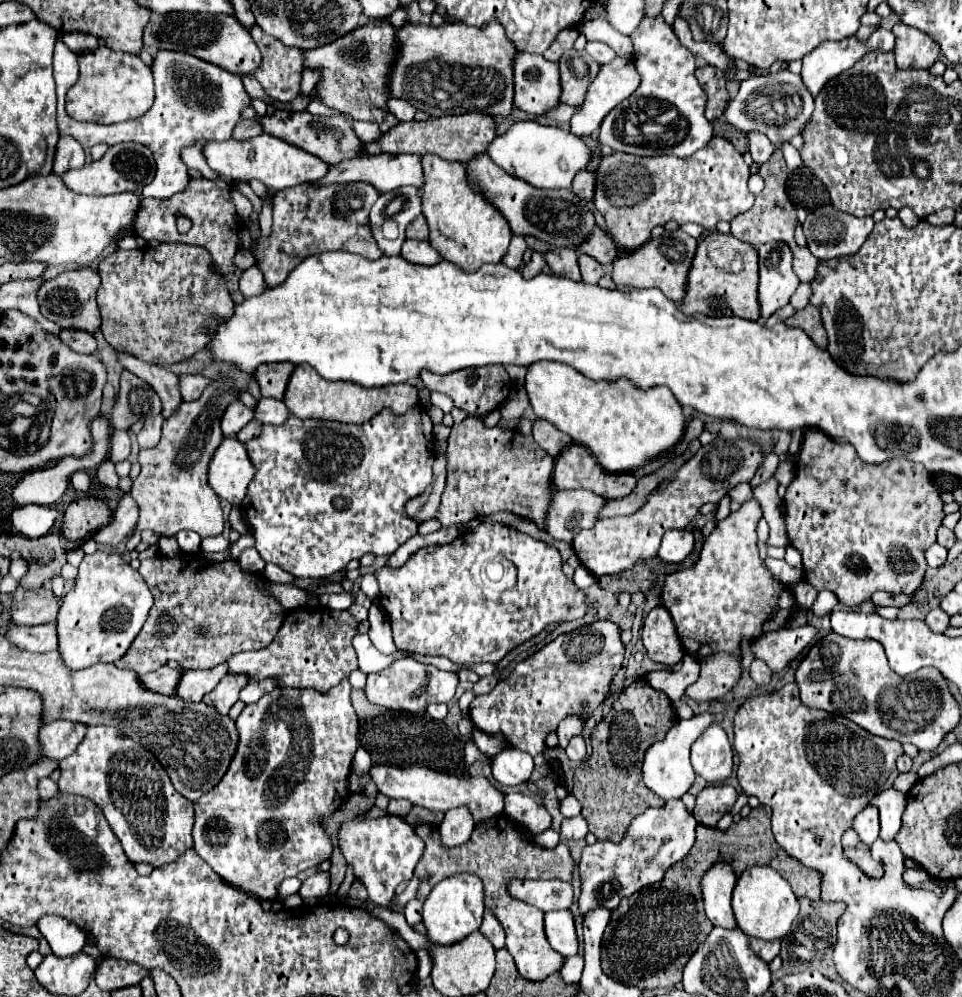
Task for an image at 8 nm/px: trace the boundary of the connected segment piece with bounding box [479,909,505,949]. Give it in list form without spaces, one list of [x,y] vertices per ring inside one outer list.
[[[487,909],[485,915],[483,915],[483,925],[479,929],[491,943],[495,949],[501,949],[505,945],[505,933],[503,933],[503,927],[499,925],[499,919]]]

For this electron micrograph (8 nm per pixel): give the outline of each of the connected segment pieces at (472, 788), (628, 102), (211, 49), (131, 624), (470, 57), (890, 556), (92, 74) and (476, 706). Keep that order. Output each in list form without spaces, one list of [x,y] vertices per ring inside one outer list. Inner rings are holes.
[[[373,765],[371,777],[377,783],[379,793],[391,799],[409,799],[413,805],[421,805],[429,811],[439,811],[439,813],[447,813],[449,809],[455,809],[455,807],[467,807],[475,823],[497,817],[503,811],[503,793],[495,789],[483,775],[465,779],[465,777],[443,775],[427,767],[399,769],[399,767],[389,767],[389,765]]]
[[[663,15],[643,17],[639,27],[631,33],[631,39],[635,45],[633,63],[641,77],[641,85],[605,117],[599,141],[613,151],[633,155],[693,155],[713,137],[713,125],[705,119],[707,95],[693,75],[693,53],[679,43]]]
[[[151,13],[147,27],[143,29],[143,47],[147,49],[183,49],[203,61],[211,61],[229,73],[247,75],[261,63],[261,53],[237,17],[229,15],[205,15],[205,13]]]
[[[97,551],[95,555],[85,555],[79,565],[79,575],[75,579],[75,585],[63,597],[57,615],[57,641],[59,641],[57,649],[63,657],[63,663],[69,669],[85,669],[99,661],[115,663],[119,657],[123,657],[123,653],[127,653],[131,641],[135,641],[151,605],[153,605],[153,595],[147,589],[147,583],[143,581],[141,573],[135,571],[119,553]]]
[[[489,21],[483,27],[467,27],[461,22],[445,23],[441,27],[405,23],[395,33],[397,57],[391,63],[389,95],[413,103],[415,109],[429,113],[431,117],[441,115],[463,115],[463,113],[487,113],[507,117],[513,109],[513,71],[511,63],[517,49],[505,39],[503,25]]]
[[[809,429],[805,431],[803,437],[803,445],[801,451],[797,455],[797,473],[795,479],[789,483],[787,493],[785,493],[785,523],[787,523],[787,537],[789,537],[789,545],[795,547],[801,555],[803,555],[803,567],[805,567],[805,581],[809,585],[813,585],[817,591],[821,589],[829,589],[831,593],[835,593],[835,597],[839,599],[841,605],[845,607],[855,607],[861,601],[869,599],[875,591],[891,591],[891,593],[909,593],[913,595],[925,577],[925,569],[927,569],[927,561],[925,561],[925,549],[929,545],[935,543],[935,531],[943,521],[943,501],[941,501],[941,493],[935,489],[935,485],[929,479],[927,469],[923,469],[923,465],[909,461],[905,457],[899,459],[891,459],[887,463],[881,465],[867,465],[863,463],[857,453],[855,447],[851,447],[849,443],[837,443],[831,437],[827,437],[825,433],[817,431],[817,429]]]
[[[99,47],[93,53],[79,55],[79,81],[67,93],[67,113],[77,121],[121,123],[141,117],[153,105],[153,99],[153,73],[139,57]]]
[[[603,619],[583,625],[559,635],[525,661],[519,661],[509,679],[499,681],[491,693],[473,699],[469,717],[483,733],[503,735],[509,747],[535,757],[545,749],[545,737],[557,729],[559,721],[571,715],[589,721],[595,707],[605,699],[611,679],[623,667],[623,659],[621,629],[613,621]]]

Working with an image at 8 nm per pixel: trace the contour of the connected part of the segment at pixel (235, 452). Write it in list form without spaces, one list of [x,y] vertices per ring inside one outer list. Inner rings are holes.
[[[223,437],[209,461],[211,489],[231,505],[239,505],[245,497],[247,485],[253,479],[253,465],[247,457],[245,445],[235,437]]]

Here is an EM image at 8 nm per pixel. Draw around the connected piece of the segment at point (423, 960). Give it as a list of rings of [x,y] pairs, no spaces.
[[[417,951],[417,961],[419,961],[419,967],[417,967],[417,977],[423,981],[423,979],[427,979],[429,977],[429,973],[431,973],[431,959],[429,959],[429,955],[427,955],[427,951]]]

